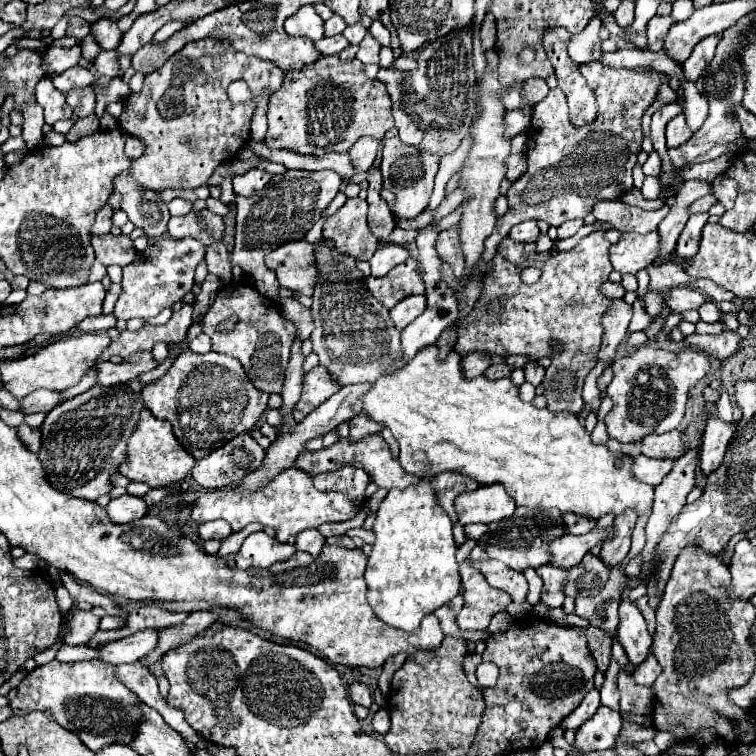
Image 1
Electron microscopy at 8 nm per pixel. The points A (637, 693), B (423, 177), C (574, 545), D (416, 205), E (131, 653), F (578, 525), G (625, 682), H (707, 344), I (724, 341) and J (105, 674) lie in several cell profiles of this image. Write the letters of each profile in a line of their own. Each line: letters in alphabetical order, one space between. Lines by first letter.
A G
B D
C
E
F
H I
J

